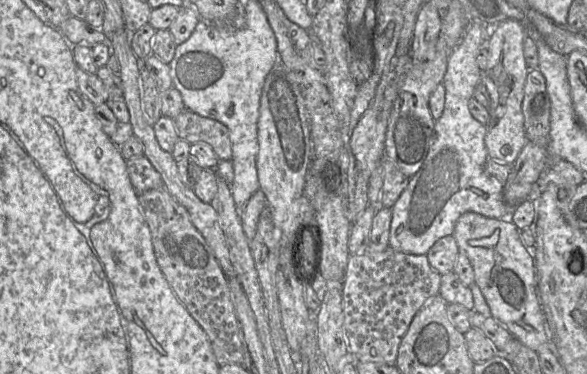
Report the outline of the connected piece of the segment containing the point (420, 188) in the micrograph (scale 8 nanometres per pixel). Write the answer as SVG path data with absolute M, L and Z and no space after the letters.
M468 18L467 28L461 41L450 52L442 81L445 87L443 113L438 120L435 120L429 148L421 167L410 178L407 187L391 207L389 246L396 251L413 255L427 254L438 239L453 235L456 221L465 212L471 211L489 218L511 220L516 206L504 201L504 183L485 171L485 164L489 158L484 142L486 126L472 116L468 107L475 87L482 80L482 70L477 65L476 57L480 48L487 48L489 31L490 27L481 21L473 21Z

